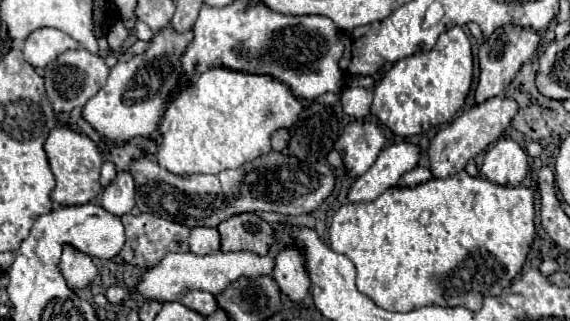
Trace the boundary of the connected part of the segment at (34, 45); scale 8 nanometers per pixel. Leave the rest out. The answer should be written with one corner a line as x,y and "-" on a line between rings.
39,28
25,40
23,56
31,66
45,68
47,64
55,62
55,58
65,50
77,50
77,48
81,48
81,44
73,40
69,34
57,28

